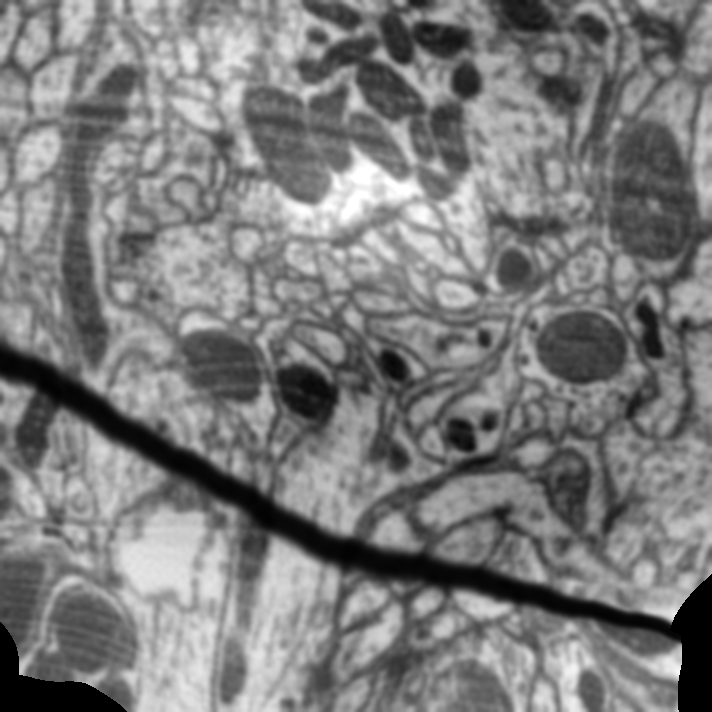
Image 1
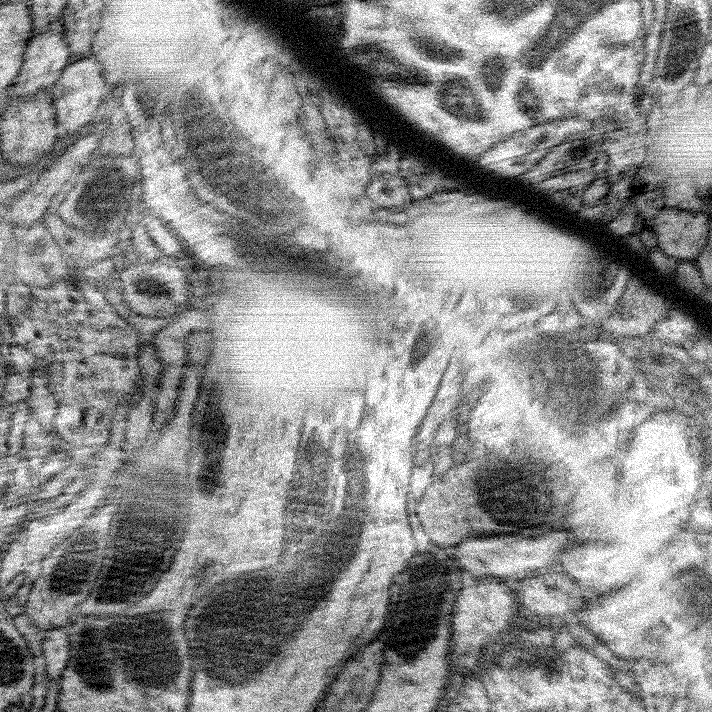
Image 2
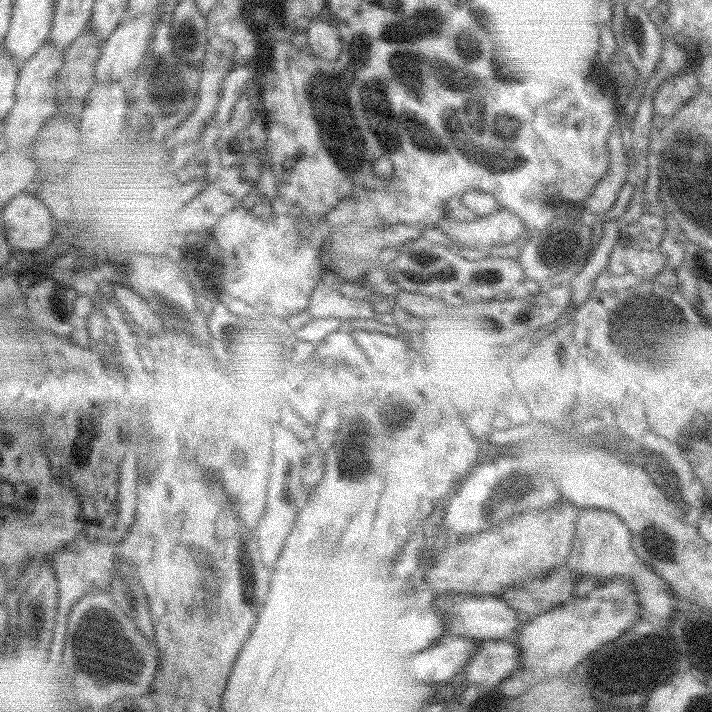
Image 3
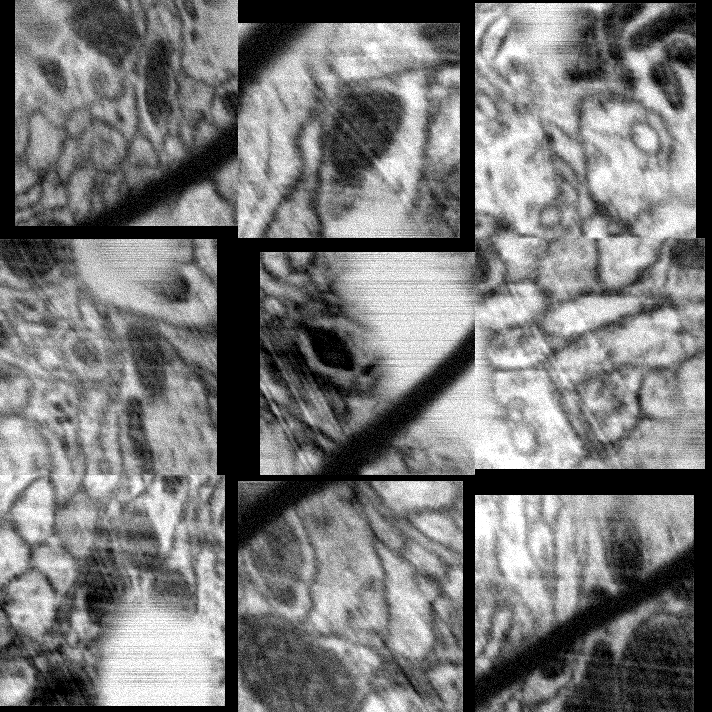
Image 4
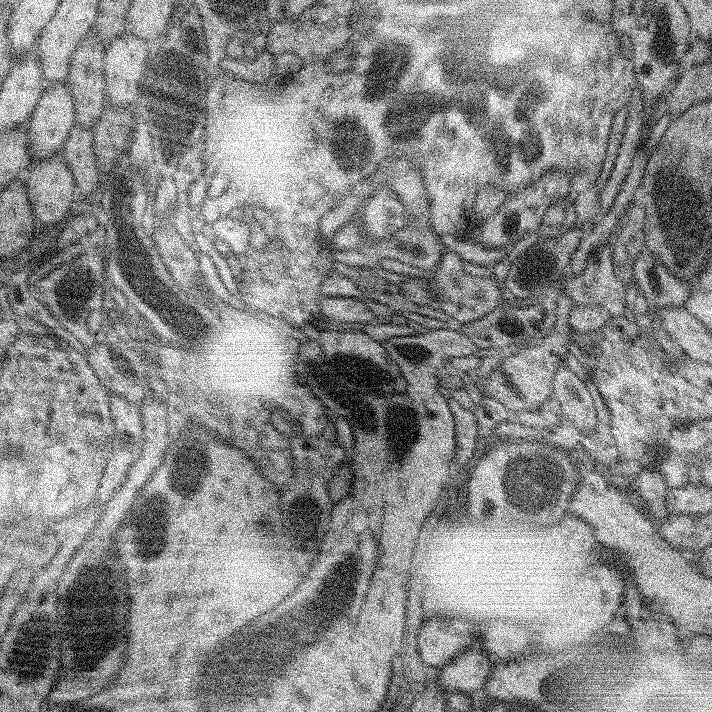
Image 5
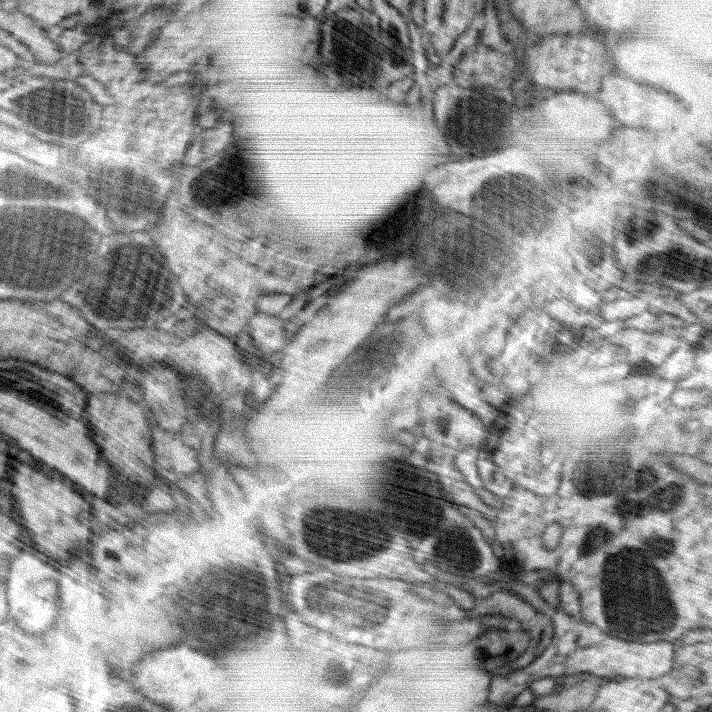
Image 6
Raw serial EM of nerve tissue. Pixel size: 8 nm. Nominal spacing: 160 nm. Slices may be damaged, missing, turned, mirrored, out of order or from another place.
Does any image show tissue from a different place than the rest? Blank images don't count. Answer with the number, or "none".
none

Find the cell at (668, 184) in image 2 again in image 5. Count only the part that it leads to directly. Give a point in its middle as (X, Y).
(659, 288)

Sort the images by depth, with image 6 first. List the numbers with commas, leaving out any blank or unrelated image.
6, 4, 2, 5, 3, 1

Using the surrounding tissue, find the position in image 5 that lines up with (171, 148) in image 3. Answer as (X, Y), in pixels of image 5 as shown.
(174, 149)

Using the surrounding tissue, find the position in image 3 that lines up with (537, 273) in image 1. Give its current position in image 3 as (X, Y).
(589, 248)

